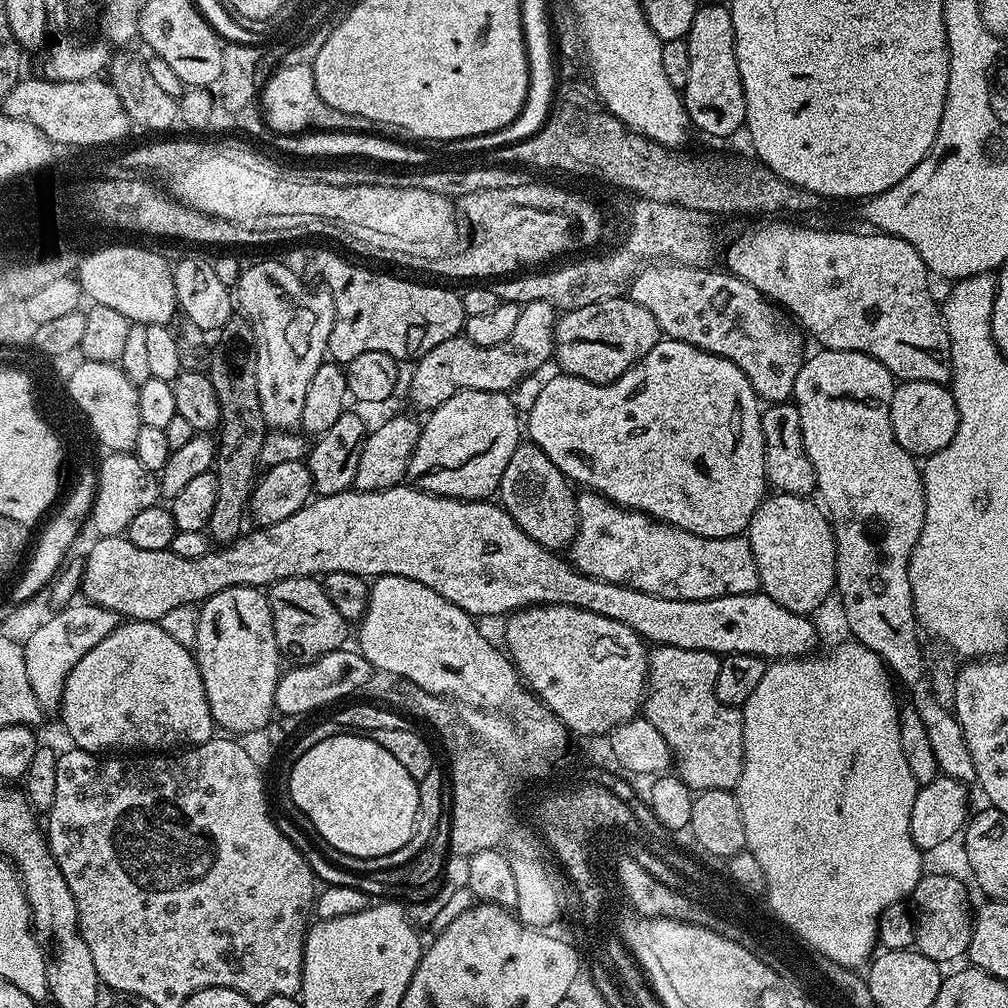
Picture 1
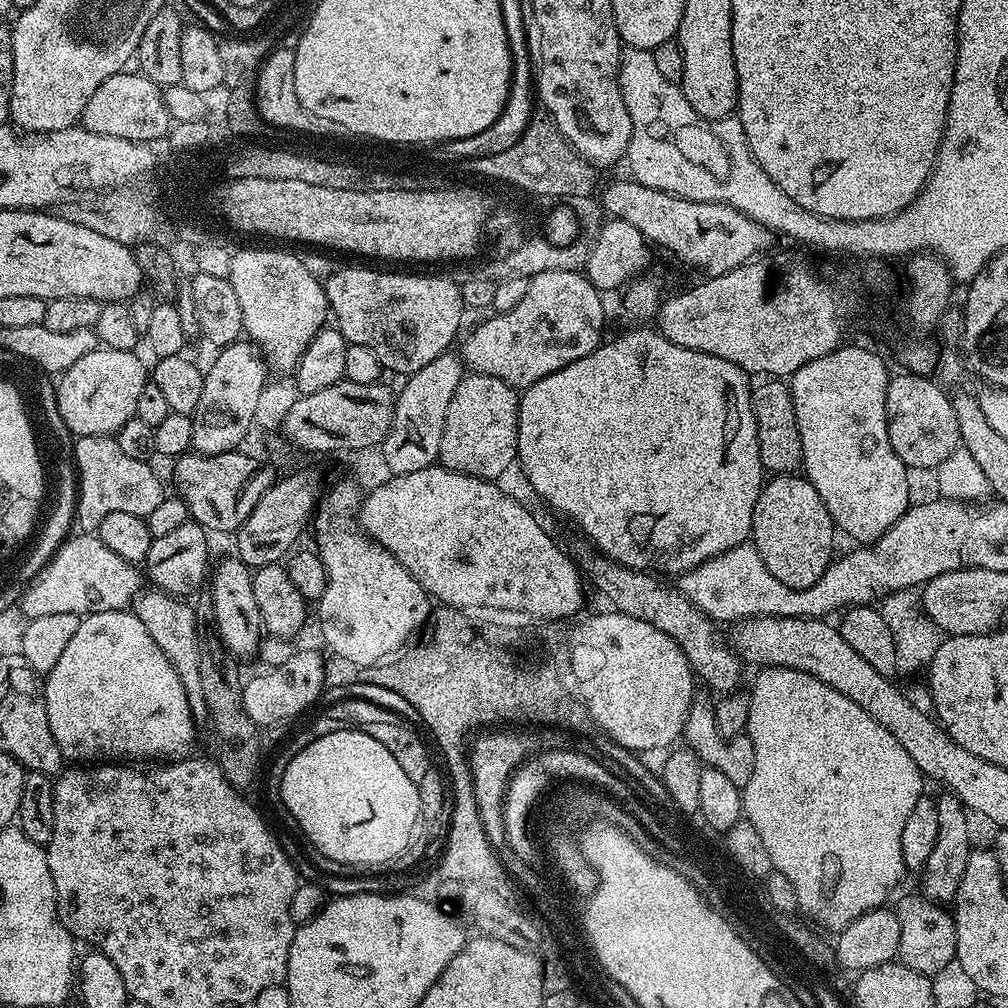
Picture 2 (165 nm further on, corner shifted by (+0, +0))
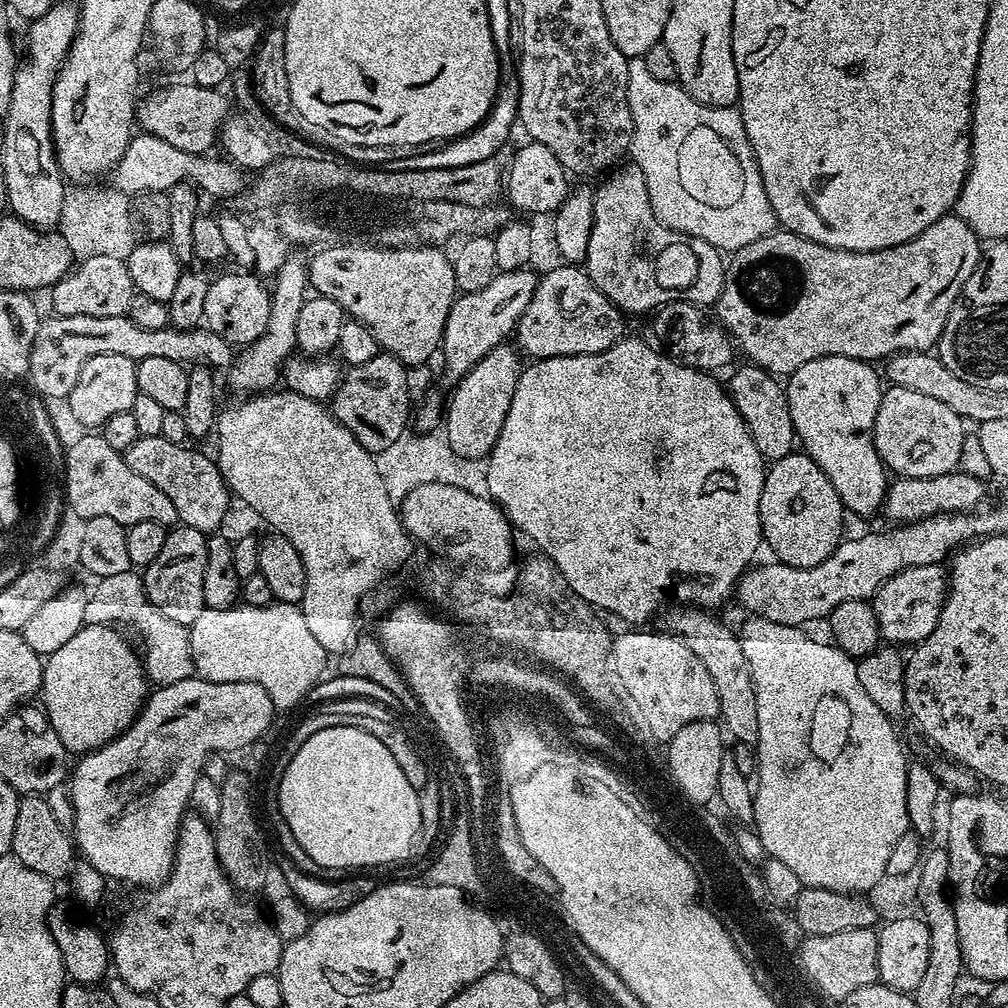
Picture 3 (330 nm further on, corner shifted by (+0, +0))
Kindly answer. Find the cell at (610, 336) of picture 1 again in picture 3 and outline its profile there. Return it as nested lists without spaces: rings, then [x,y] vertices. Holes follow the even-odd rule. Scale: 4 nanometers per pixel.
[[[955,214],[938,218],[938,222],[930,222],[922,234],[910,238],[910,242],[902,242],[898,246],[890,246],[886,250],[870,250],[869,252],[855,252],[854,250],[838,250],[830,246],[822,246],[818,242],[810,242],[810,238],[802,238],[793,232],[777,230],[750,242],[750,246],[742,246],[737,252],[731,253],[724,270],[724,284],[718,290],[720,296],[716,300],[715,319],[721,329],[734,341],[735,347],[748,355],[747,359],[758,368],[764,368],[777,378],[791,376],[798,366],[806,362],[814,362],[814,358],[827,356],[841,356],[855,360],[869,362],[887,361],[889,356],[896,356],[900,352],[926,352],[935,349],[940,343],[940,335],[946,326],[946,318],[950,318],[950,310],[956,304],[956,299],[962,294],[970,274],[978,266],[982,255],[982,241],[964,219]]]

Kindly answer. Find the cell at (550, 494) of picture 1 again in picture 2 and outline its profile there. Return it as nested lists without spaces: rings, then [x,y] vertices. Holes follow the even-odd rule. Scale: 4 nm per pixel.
[[[583,546],[578,554],[576,553],[576,561],[583,575],[590,578],[593,586],[602,594],[604,594],[609,604],[615,611],[624,613],[628,617],[638,618],[639,621],[650,622],[652,626],[662,630],[668,637],[674,638],[677,645],[679,645],[684,656],[691,665],[693,673],[704,683],[704,681],[718,694],[727,694],[735,691],[741,684],[740,678],[742,676],[743,663],[739,656],[737,656],[735,649],[729,647],[724,641],[720,641],[720,636],[716,630],[717,623],[709,619],[704,612],[698,610],[684,595],[681,594],[677,587],[672,587],[660,582],[659,577],[652,575],[644,570],[635,570],[628,568],[623,564],[617,563],[615,560],[609,559],[607,556],[601,555],[590,546]]]

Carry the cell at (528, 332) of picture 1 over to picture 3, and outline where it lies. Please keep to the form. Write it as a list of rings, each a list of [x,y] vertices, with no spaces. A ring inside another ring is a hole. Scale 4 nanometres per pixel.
[[[580,266],[560,267],[564,268],[552,268],[545,276],[541,275],[537,279],[534,298],[530,298],[530,306],[526,306],[522,318],[516,324],[515,343],[518,345],[519,351],[525,357],[527,357],[526,355],[532,356],[528,358],[533,361],[555,356],[592,356],[595,352],[605,352],[625,335],[625,313],[612,304],[610,298],[606,298],[606,294],[602,294],[598,290],[598,286],[594,286],[587,271]]]

